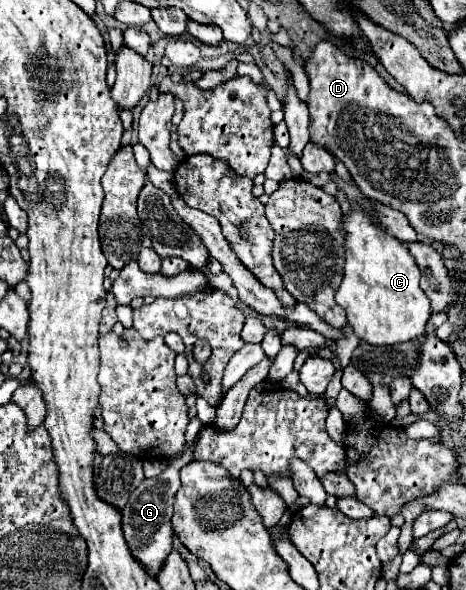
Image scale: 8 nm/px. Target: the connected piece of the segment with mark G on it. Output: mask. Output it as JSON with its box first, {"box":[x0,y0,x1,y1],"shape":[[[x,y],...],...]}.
{"box":[122,450,192,574],"shape":[[[188,450],[186,454],[182,454],[180,458],[176,458],[176,462],[172,462],[160,476],[144,480],[134,492],[132,498],[128,500],[128,504],[122,508],[122,530],[126,536],[126,542],[134,554],[136,560],[140,560],[152,574],[158,574],[164,558],[170,554],[172,550],[172,502],[174,502],[174,494],[180,488],[180,468],[192,460],[192,450]]]}

